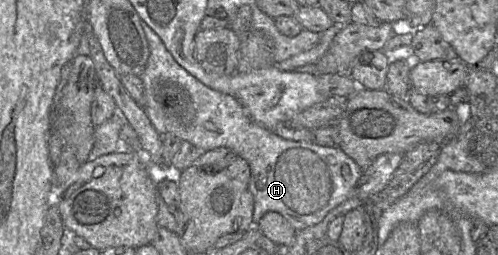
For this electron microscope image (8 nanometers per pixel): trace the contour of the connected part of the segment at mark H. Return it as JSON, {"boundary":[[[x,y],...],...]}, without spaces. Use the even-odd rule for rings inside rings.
{"boundary":[[[141,20],[141,26],[150,50],[146,68],[140,76],[145,88],[145,113],[162,137],[172,133],[182,141],[192,143],[202,152],[226,147],[247,161],[251,170],[248,189],[254,198],[254,226],[267,212],[278,212],[299,232],[320,223],[332,209],[350,196],[361,178],[363,170],[342,149],[320,146],[315,142],[287,140],[256,123],[236,98],[206,86],[180,66],[167,50],[161,38],[143,20]],[[165,82],[176,83],[189,92],[196,108],[196,117],[192,123],[183,124],[166,112],[164,105],[159,101],[159,86]]]}

